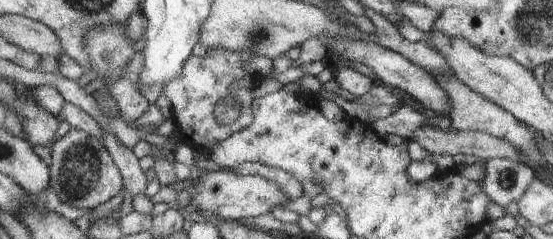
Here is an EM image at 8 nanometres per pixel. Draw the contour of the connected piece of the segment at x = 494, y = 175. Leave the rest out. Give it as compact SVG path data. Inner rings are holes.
M490 159L485 164L483 189L491 202L508 206L520 200L535 176L535 172L520 161Z

